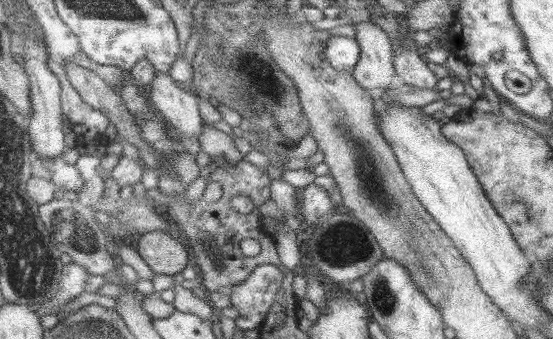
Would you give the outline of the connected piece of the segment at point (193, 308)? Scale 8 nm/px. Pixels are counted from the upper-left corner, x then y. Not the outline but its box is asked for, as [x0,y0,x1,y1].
[173,272,219,320]

